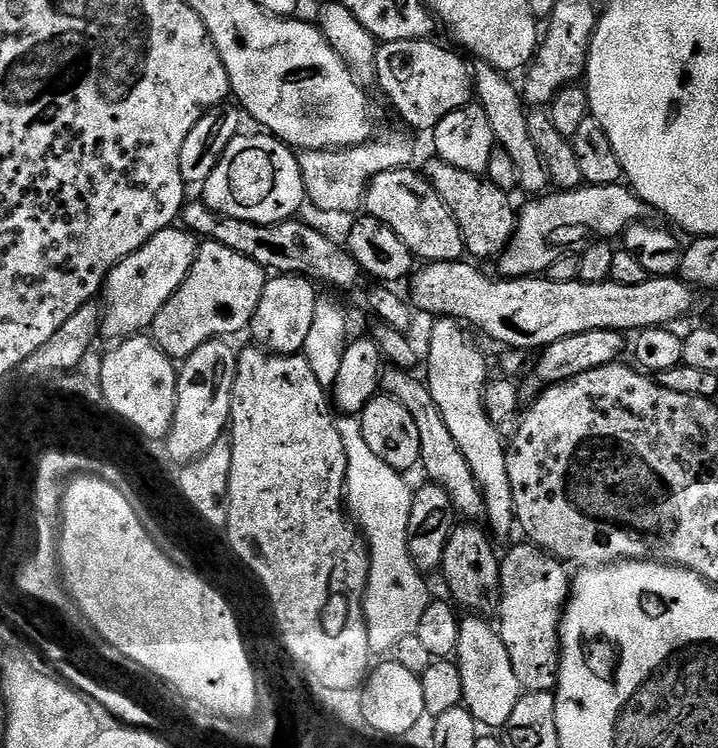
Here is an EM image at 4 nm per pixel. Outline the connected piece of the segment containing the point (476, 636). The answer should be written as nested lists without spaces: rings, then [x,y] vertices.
[[[475,614],[461,619],[455,659],[462,674],[463,705],[481,727],[500,730],[509,721],[524,691],[514,675],[510,654],[506,651],[499,631],[488,623],[485,617]]]

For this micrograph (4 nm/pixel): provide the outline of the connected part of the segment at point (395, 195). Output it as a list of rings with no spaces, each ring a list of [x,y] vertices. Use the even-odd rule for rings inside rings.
[[[411,167],[390,169],[374,177],[364,195],[363,207],[367,215],[386,222],[386,226],[406,242],[413,257],[420,259],[421,256],[424,262],[461,259],[466,252],[464,236],[452,211],[444,205],[444,199],[433,190],[430,182],[419,171],[412,171]]]

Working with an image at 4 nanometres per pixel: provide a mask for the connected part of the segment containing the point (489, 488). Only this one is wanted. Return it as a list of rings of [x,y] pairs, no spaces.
[[[440,318],[433,324],[436,325],[428,336],[426,383],[434,402],[438,402],[438,410],[442,410],[442,422],[446,422],[446,430],[450,430],[454,442],[458,442],[458,450],[462,450],[470,470],[474,470],[474,478],[484,495],[487,531],[497,541],[504,540],[511,534],[512,528],[514,532],[517,522],[514,490],[510,490],[510,474],[506,471],[506,440],[500,437],[498,425],[490,422],[484,405],[484,387],[490,379],[488,364],[475,338],[471,336],[473,333],[459,319]]]

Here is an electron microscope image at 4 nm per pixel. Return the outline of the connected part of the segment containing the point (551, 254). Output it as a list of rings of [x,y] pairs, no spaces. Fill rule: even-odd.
[[[623,183],[601,188],[581,186],[571,190],[556,190],[529,200],[532,201],[524,209],[519,209],[516,233],[499,257],[501,277],[547,273],[549,266],[562,255],[562,250],[571,249],[568,248],[571,244],[583,245],[597,238],[612,238],[608,236],[623,237],[626,229],[637,223],[643,217],[640,215],[646,212],[640,197]]]

